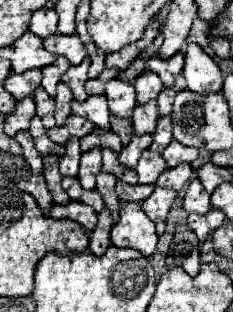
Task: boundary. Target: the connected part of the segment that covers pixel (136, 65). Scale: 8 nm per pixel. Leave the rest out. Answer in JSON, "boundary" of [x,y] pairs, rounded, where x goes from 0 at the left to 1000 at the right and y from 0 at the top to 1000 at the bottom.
{"boundary":[[[627,160],[627,167],[609,167],[609,173],[601,173],[601,179],[592,179],[592,186],[584,186],[584,192],[575,192],[541,224],[532,224],[532,231],[515,231],[506,244],[515,244],[524,256],[567,263],[567,256],[609,231],[609,224],[627,224],[627,186],[635,186],[635,179],[644,179],[644,167],[635,167],[635,160]]]}

